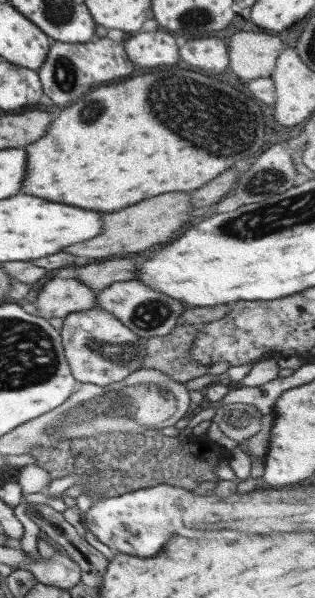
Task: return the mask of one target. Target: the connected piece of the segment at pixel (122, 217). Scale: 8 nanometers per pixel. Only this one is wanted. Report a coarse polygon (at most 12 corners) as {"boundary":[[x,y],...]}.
{"boundary":[[185,193],[101,215],[97,237],[61,251],[98,259],[161,245],[189,225]]}

